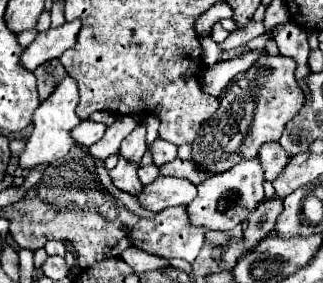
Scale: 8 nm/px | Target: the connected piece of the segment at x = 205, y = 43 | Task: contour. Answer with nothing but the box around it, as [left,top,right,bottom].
[202,34,224,66]

